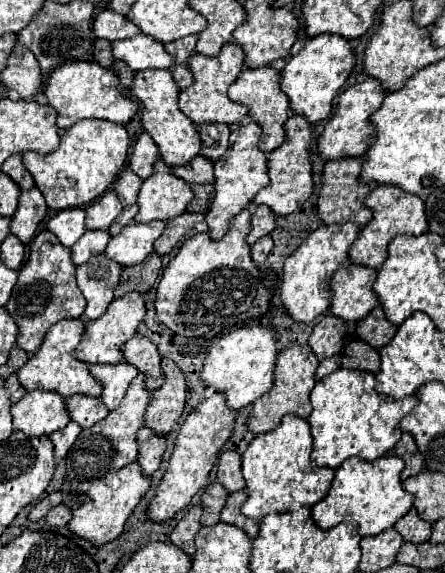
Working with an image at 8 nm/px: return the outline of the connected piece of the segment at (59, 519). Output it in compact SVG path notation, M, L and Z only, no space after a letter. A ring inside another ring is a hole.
M59 504L59 506L55 506L55 508L45 516L45 524L47 524L49 528L65 526L65 524L69 522L69 518L71 518L71 512L73 512L73 510L69 510L65 504Z

